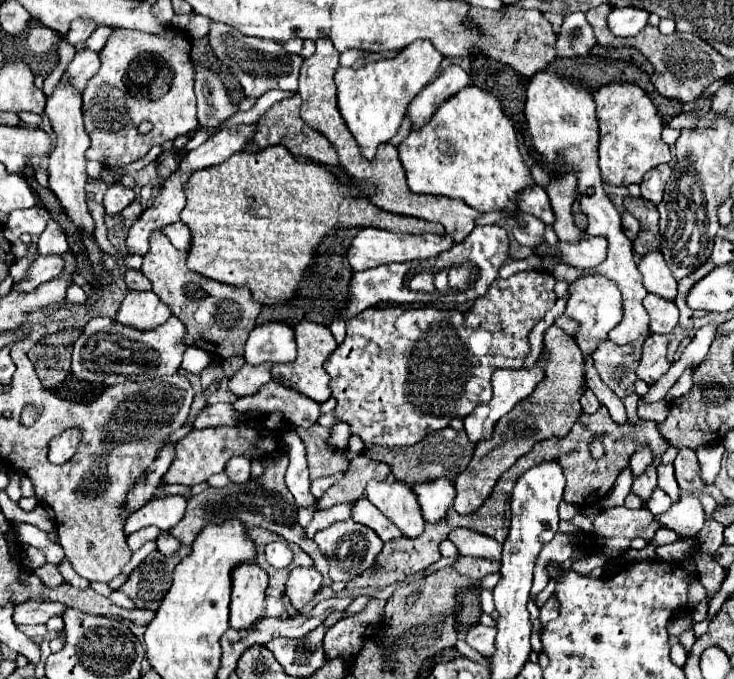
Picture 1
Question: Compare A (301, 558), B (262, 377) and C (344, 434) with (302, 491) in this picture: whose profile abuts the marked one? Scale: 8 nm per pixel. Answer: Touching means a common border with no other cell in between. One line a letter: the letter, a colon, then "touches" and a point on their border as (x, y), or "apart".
A: apart
B: apart
C: apart

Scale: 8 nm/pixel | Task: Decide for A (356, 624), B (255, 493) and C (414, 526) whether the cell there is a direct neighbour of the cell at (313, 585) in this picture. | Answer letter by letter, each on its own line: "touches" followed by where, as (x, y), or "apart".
A: apart
B: touches (319, 573)
C: apart

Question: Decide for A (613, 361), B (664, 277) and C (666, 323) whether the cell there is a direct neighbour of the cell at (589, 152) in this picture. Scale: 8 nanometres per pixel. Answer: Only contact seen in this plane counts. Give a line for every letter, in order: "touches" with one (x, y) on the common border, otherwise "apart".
A: touches (625, 344)
B: touches (642, 280)
C: touches (647, 312)

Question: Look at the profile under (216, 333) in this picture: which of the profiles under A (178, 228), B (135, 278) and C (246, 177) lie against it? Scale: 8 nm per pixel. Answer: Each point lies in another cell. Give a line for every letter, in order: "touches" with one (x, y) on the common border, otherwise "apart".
A: touches (171, 242)
B: touches (147, 278)
C: touches (219, 280)

